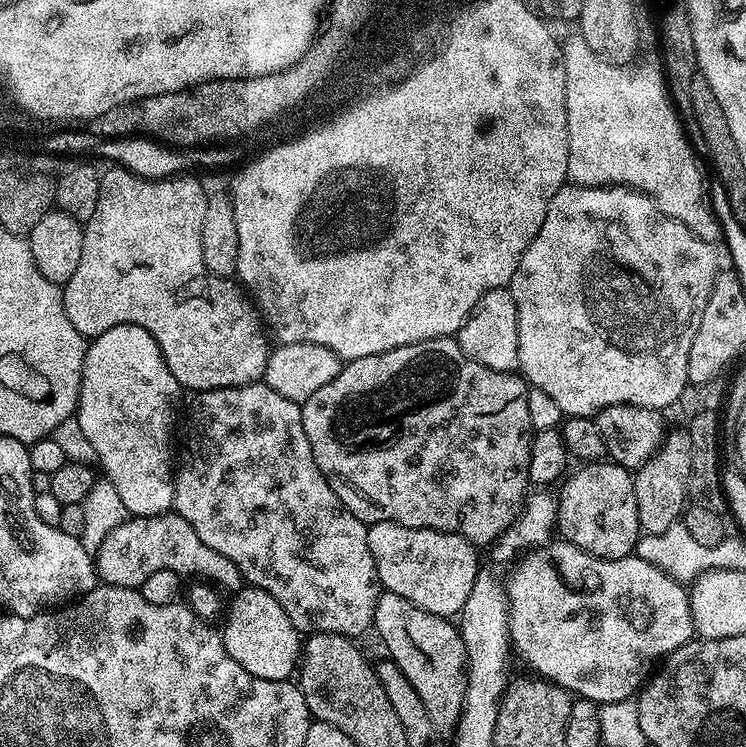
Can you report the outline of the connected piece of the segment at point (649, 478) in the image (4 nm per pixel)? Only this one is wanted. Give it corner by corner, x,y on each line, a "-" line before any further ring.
669,431
656,453
634,472
641,533
662,534
662,530
670,530
670,526
681,519
690,496
688,479
691,473
692,447
687,431

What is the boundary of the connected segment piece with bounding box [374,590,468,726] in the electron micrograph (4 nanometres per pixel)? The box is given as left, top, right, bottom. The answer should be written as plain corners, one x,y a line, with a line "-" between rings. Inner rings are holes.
384,590
376,600
374,632
380,635
388,647
387,655
406,674
406,678
418,690
418,698
428,708
430,722
437,726
455,725
464,707
465,672
468,667
468,651
460,637
459,627
451,619
430,614
402,598

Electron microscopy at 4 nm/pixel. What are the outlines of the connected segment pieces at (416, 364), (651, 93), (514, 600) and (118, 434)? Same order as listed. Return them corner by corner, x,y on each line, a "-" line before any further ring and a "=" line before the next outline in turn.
439,336
410,346
398,346
382,354
370,354
366,358
347,361
341,367
338,378
334,378
334,382
326,382
322,390
314,390
314,394
310,394
310,398
304,400
300,413
306,438
310,442
310,450
314,454
314,462
318,462
318,470
322,470
326,482
330,482
330,490
334,490
334,494
338,494
340,501
365,524
371,526
389,520
411,528
459,532
472,544
483,546
491,540
492,543
499,541
505,530
520,515
520,509
523,508
530,492
528,467
534,433
527,405
529,389
530,385
523,375
482,366
478,362
465,358
460,349
460,343
454,338
=
579,38
565,39
562,51
568,111
568,180
585,188
635,188
654,201
662,214
685,224
695,236
702,238
702,242
715,245
722,236
720,223
706,199
706,181
684,137
686,128
670,99
665,81
659,75
631,76
628,70
599,59
597,53
=
549,542
540,545
538,548
525,551
524,556
516,564
516,569
508,576
506,580
506,595
508,598
508,630
511,643
520,651
520,656
526,663
530,664
535,673
538,673
543,679
551,680
560,688
565,688
568,692
577,697
594,700
597,705
618,702
635,697
639,693
642,685
649,679
657,662
663,661
676,648
682,647
687,640
693,639
694,629
692,626
692,611
690,610
689,589
683,584
679,584
674,578
670,578
658,566
650,566
638,555
630,555
626,558
617,560
603,560
597,556
592,556
589,552
584,552
578,546
567,542
=
119,324
95,337
87,345
84,354
84,365
82,366
82,378
80,379
80,401
76,403
74,417
81,424
82,433
86,434
87,441
96,451
98,464
104,467
103,475
113,484
125,506
126,512
132,516
162,516
173,507
176,481
174,479
174,460
172,464
172,423
176,420
176,403
179,402
180,395
182,395
180,384
174,378
174,374
170,374
170,366
166,366
158,342
154,342
154,338
142,326

